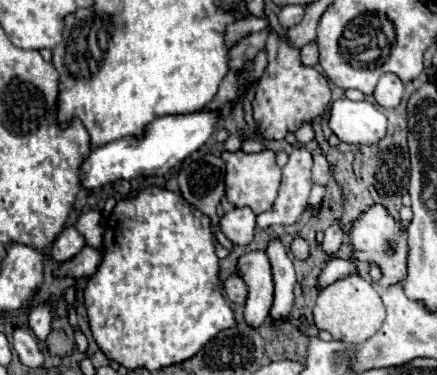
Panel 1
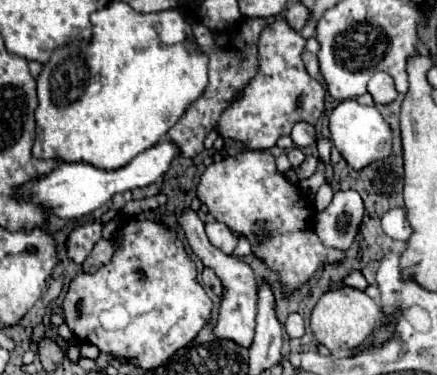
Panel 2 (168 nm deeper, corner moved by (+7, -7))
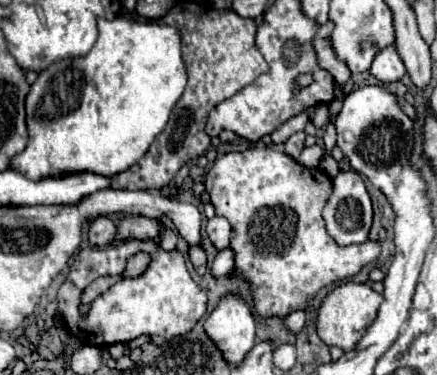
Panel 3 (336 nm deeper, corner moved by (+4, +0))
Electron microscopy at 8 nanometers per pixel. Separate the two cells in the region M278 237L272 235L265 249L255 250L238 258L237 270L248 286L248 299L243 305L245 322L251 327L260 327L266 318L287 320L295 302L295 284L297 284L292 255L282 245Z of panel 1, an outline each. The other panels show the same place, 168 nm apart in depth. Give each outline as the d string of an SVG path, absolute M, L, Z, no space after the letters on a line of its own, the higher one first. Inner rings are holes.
M272 235L266 247L266 253L272 265L274 279L274 303L269 313L269 319L287 320L295 302L295 284L297 284L292 255L282 245L278 237Z
M255 250L238 258L237 270L248 286L248 299L243 305L245 322L251 327L260 327L269 318L275 291L272 265L266 250Z

